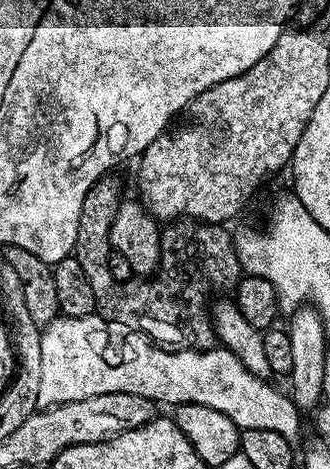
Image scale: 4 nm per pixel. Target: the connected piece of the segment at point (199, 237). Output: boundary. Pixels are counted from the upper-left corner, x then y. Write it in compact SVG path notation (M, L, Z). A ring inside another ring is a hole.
M107 173L102 178L97 179L92 185L92 189L88 189L88 197L84 197L84 209L80 209L80 229L76 229L76 245L72 252L72 258L80 261L80 269L84 269L85 275L88 276L88 281L92 285L92 293L96 293L96 305L98 306L97 314L104 319L109 319L111 323L119 323L122 327L130 327L134 331L140 331L143 335L149 337L155 344L165 345L170 349L209 349L215 346L216 336L214 333L214 324L212 322L212 298L210 294L213 291L222 291L218 293L230 293L237 288L240 280L244 275L244 263L238 253L236 246L236 239L233 234L229 235L226 232L225 226L217 223L201 223L198 219L179 219L177 221L170 221L161 228L162 244L160 245L160 261L158 262L158 270L149 277L135 277L124 281L116 281L116 277L112 277L112 269L108 269L108 257L112 254L110 246L110 230L112 229L112 221L118 212L118 206L124 202L124 195L122 195L122 183L117 179L117 174Z

